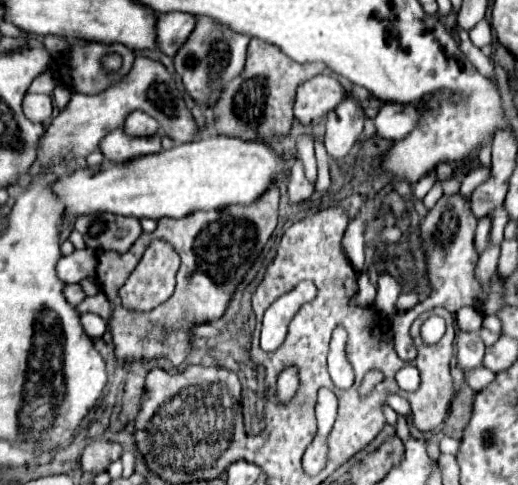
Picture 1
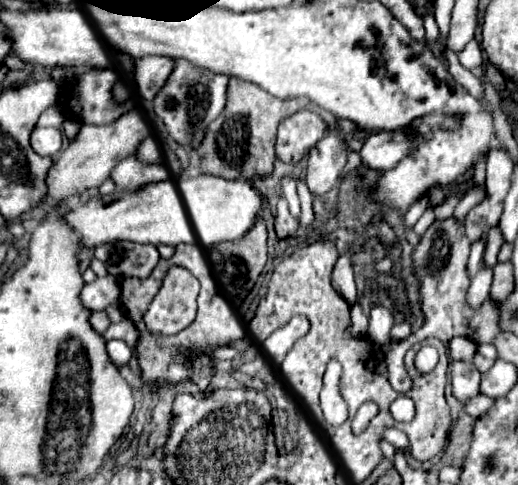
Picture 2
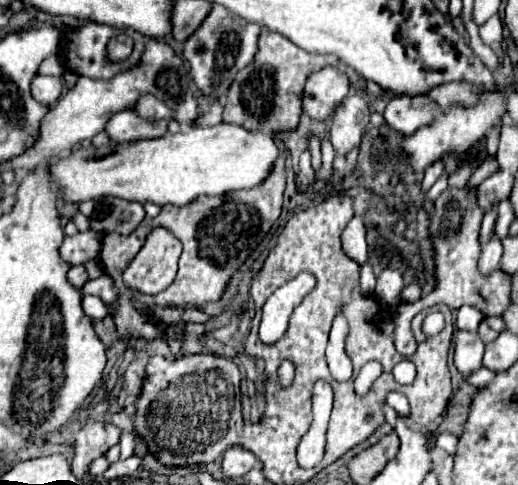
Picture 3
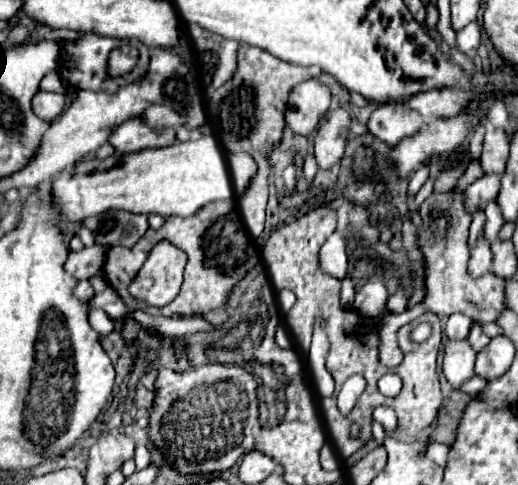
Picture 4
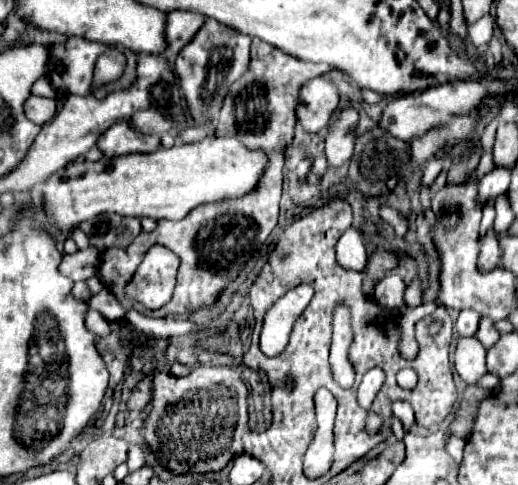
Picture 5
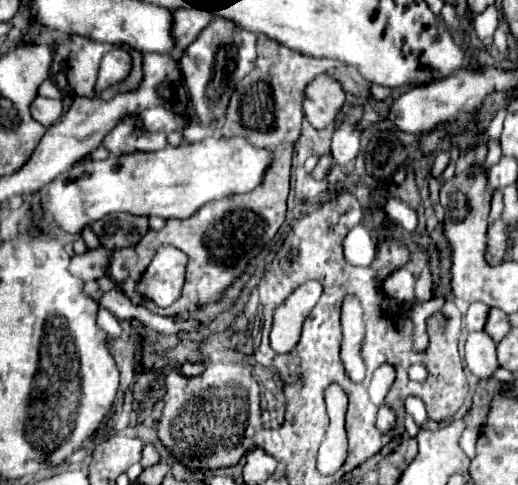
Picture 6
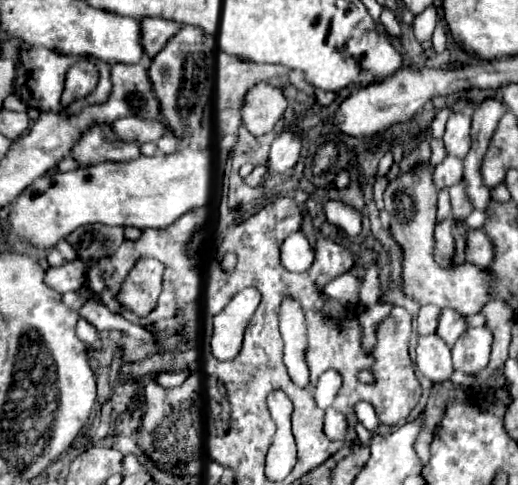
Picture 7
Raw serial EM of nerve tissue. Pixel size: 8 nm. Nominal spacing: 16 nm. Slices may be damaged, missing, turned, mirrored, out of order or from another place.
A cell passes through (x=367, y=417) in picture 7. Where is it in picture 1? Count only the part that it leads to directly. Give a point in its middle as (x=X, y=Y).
(x=397, y=403)

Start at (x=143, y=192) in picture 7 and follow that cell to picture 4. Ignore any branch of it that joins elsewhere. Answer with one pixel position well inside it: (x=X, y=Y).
(x=178, y=180)

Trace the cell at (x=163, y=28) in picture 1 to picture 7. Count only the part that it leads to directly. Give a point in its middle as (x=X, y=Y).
(x=154, y=32)

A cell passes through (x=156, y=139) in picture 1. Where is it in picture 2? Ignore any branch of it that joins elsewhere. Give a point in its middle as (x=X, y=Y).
(x=130, y=176)

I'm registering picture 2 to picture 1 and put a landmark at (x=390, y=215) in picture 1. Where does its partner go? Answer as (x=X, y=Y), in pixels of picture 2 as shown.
(x=379, y=246)

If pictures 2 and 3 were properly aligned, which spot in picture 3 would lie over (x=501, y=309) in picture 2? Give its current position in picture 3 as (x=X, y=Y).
(x=510, y=281)

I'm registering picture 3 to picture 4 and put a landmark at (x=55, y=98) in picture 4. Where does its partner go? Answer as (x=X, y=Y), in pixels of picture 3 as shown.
(x=54, y=83)

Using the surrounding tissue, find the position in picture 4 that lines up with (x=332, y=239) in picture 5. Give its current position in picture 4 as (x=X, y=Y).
(x=315, y=246)

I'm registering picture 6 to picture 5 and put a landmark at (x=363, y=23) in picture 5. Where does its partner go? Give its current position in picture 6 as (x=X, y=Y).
(x=368, y=18)

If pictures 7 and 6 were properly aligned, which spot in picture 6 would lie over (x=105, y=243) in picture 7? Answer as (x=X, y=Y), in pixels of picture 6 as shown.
(x=130, y=232)

